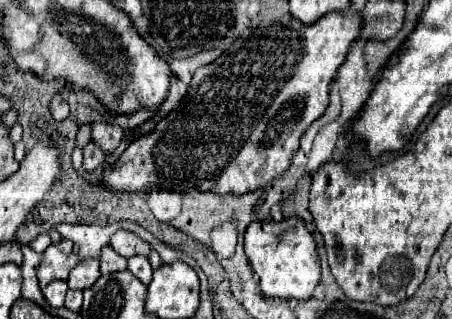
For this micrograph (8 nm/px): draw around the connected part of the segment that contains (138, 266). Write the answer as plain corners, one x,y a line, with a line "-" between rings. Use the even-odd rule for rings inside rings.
132,257
128,259
128,269
142,281
142,283
150,283
152,281
152,267
148,263
146,257

